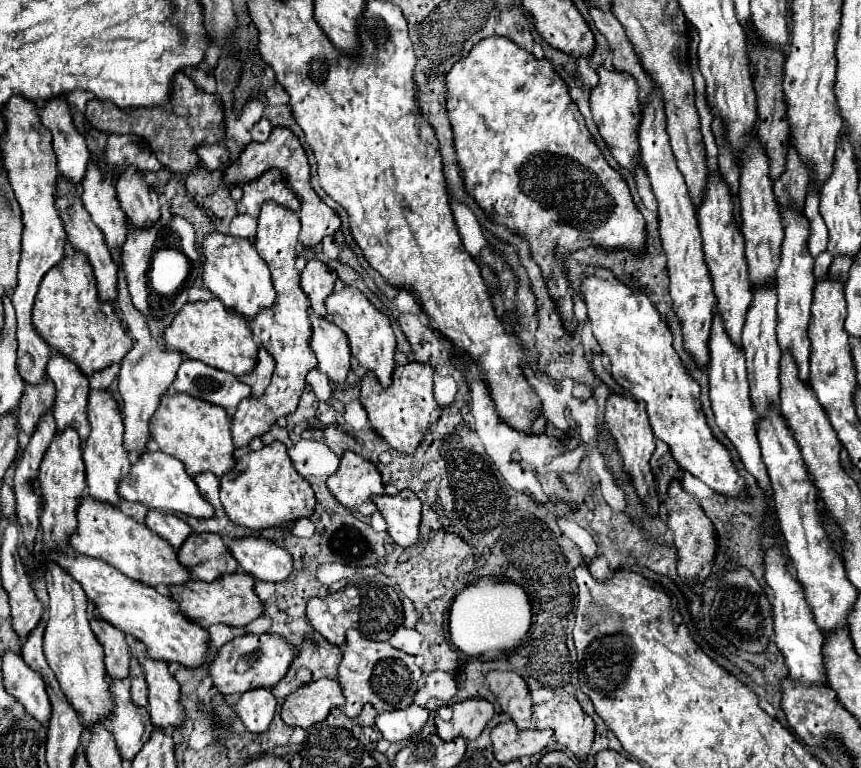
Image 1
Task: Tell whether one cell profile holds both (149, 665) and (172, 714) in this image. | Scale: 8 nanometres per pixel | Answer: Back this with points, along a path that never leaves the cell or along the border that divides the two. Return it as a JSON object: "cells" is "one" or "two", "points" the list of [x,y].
{"cells":"one","points":[[168,692]]}

